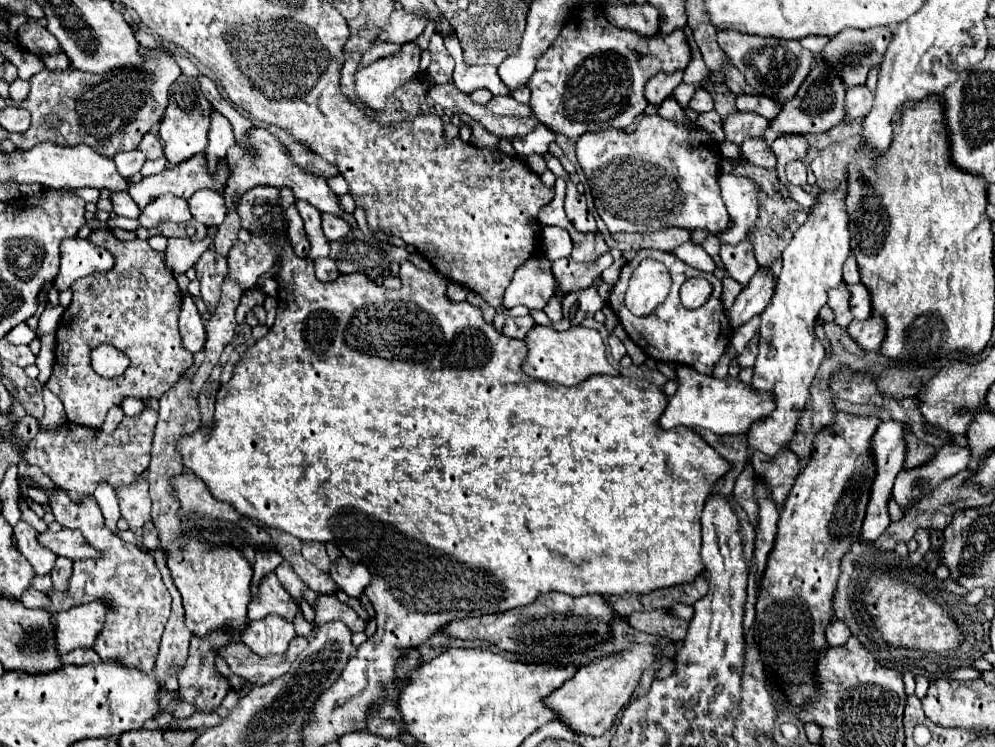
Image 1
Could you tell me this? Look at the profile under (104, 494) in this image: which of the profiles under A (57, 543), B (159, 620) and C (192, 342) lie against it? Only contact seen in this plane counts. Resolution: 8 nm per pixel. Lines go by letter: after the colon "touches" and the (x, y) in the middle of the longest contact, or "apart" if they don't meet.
A: apart
B: touches (103, 515)
C: apart

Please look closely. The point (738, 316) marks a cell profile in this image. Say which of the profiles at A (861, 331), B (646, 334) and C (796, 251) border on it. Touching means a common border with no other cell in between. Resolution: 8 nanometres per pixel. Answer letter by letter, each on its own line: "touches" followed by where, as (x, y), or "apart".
A: apart
B: touches (729, 320)
C: touches (772, 297)

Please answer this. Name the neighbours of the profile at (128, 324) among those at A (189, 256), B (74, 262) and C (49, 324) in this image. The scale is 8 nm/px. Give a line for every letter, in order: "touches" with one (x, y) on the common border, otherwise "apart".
A: touches (166, 266)
B: touches (98, 271)
C: touches (59, 321)

